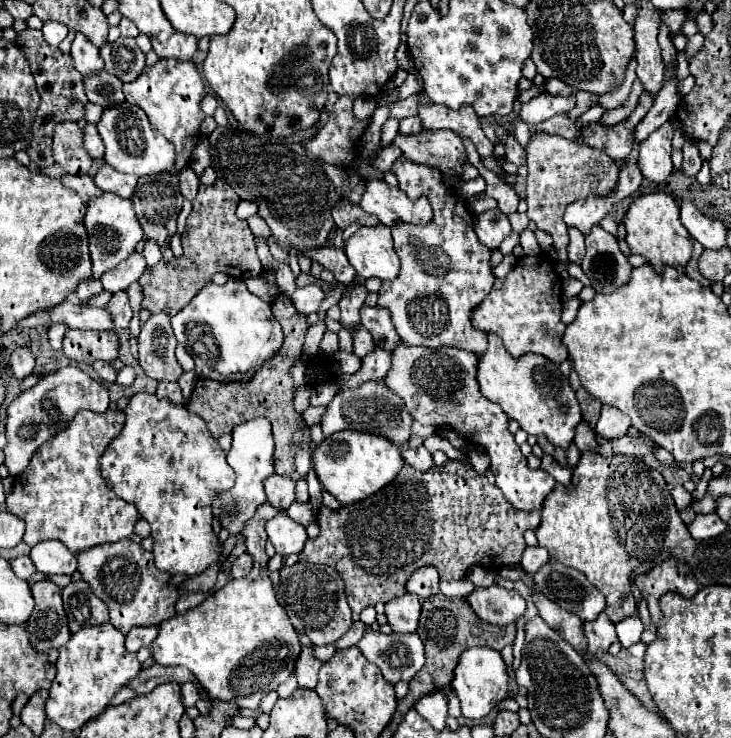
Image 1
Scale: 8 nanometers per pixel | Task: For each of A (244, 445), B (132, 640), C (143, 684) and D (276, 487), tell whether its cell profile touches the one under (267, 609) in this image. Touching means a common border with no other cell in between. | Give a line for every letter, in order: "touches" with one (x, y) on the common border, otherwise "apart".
A: touches (250, 517)
B: touches (155, 637)
C: touches (182, 667)
D: touches (272, 506)

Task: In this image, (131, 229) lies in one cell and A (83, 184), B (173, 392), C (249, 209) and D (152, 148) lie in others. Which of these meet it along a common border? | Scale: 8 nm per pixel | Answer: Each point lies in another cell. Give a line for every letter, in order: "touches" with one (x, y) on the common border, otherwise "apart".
A: touches (95, 195)
B: apart
C: apart
D: apart

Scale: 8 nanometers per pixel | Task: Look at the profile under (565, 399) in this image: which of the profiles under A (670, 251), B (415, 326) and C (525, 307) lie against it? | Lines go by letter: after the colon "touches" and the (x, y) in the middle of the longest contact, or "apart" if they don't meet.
A: apart
B: touches (486, 345)
C: touches (522, 354)

